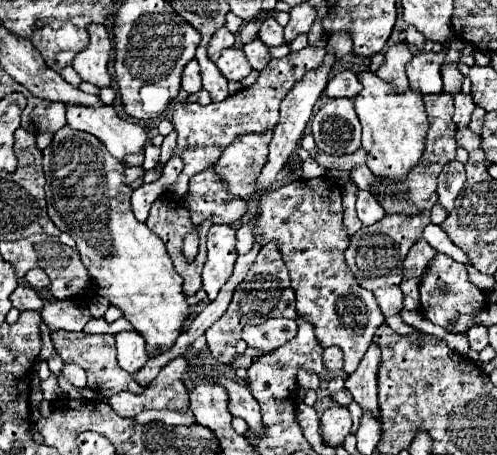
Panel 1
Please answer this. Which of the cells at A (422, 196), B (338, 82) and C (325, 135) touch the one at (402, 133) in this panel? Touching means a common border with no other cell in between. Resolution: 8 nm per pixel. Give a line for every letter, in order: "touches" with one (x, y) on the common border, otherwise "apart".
A: touches (422, 150)
B: touches (360, 83)
C: touches (359, 122)

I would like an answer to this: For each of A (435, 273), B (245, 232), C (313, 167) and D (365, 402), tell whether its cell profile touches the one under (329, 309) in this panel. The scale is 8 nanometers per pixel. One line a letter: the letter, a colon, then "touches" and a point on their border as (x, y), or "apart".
A: apart
B: touches (252, 231)
C: touches (314, 177)
D: touches (360, 360)

